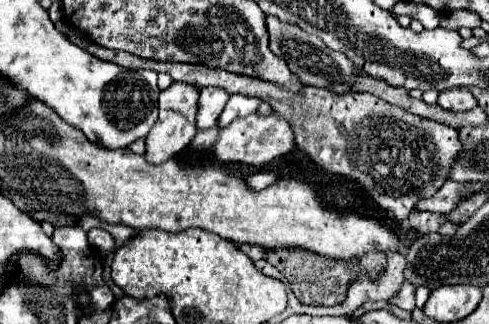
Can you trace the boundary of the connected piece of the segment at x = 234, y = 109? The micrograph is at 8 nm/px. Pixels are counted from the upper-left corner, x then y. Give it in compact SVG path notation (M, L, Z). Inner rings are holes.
M232 94L228 104L226 104L226 108L224 108L224 112L218 118L218 124L228 126L234 118L248 116L248 114L256 112L260 102L262 102L260 98L252 98L252 96L244 96L244 94Z

